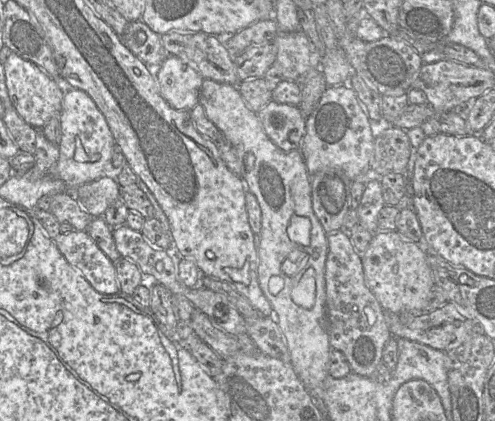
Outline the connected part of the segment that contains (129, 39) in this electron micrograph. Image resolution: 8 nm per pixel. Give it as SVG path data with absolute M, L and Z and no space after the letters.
M138 20L128 22L122 34L118 35L121 43L139 60L143 62L146 68L154 74L154 70L158 68L168 57L166 50L161 42L161 35L152 31L143 21Z

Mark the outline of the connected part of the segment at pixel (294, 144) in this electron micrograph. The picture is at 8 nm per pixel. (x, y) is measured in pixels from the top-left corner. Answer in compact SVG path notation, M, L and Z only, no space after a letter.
M271 100L257 115L264 132L276 146L284 151L300 150L306 118L299 106Z

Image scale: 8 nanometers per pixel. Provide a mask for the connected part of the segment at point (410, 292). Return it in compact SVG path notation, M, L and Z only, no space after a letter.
M377 231L361 255L365 282L388 314L422 310L434 281L426 261L426 247L402 237L397 231Z

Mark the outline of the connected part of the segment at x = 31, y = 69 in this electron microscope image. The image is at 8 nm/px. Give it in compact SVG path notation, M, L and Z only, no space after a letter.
M11 53L4 63L7 92L18 115L31 127L41 130L53 117L60 116L64 93L37 65Z

